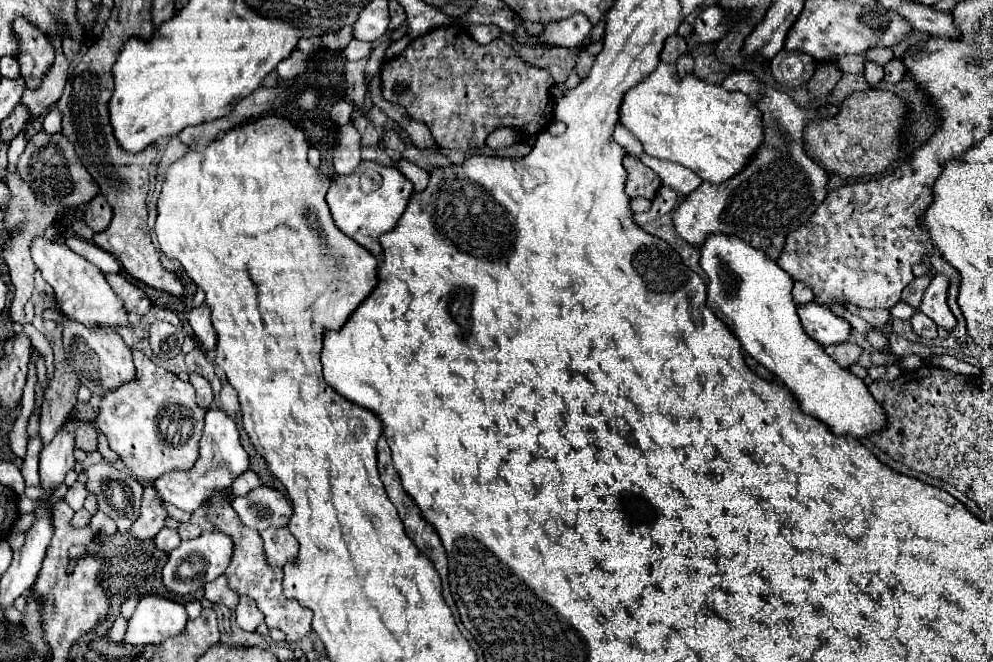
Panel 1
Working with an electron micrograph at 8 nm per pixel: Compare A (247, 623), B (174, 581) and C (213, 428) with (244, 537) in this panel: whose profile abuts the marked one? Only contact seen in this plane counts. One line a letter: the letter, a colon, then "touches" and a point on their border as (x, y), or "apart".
A: touches (256, 605)
B: touches (233, 545)
C: touches (214, 496)

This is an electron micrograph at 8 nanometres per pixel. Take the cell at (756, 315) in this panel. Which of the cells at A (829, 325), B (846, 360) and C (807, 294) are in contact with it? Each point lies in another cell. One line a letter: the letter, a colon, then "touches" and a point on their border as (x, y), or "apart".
A: touches (805, 329)
B: touches (834, 360)
C: touches (792, 296)

